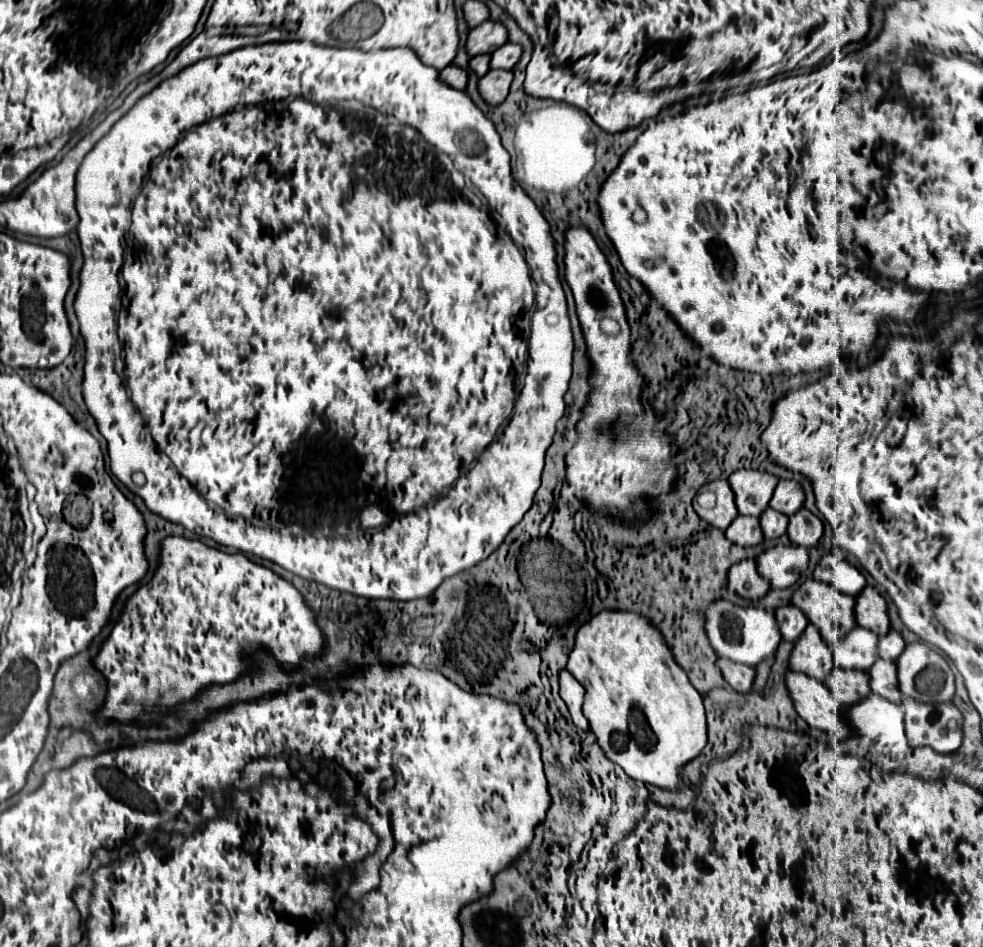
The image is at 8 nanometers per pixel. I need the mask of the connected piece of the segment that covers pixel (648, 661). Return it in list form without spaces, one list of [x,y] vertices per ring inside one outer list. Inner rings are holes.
[[[601,611],[579,627],[575,647],[569,655],[567,671],[585,687],[583,715],[587,717],[591,731],[595,733],[597,743],[605,755],[617,763],[631,779],[651,783],[667,791],[679,791],[683,787],[681,769],[707,745],[707,721],[703,697],[689,683],[685,671],[675,663],[661,633],[655,631],[655,627],[651,627],[651,623],[647,623],[647,619],[641,615],[629,611]],[[635,707],[643,713],[647,725],[643,727],[641,741],[637,741],[639,737],[635,737],[629,727],[631,711]]]

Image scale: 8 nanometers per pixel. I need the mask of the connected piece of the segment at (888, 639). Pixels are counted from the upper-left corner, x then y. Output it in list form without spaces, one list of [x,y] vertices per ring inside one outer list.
[[[891,629],[887,635],[883,635],[879,639],[879,651],[877,651],[877,655],[881,659],[895,661],[903,653],[903,649],[905,649],[905,641],[903,641],[901,633],[897,633],[897,631]]]

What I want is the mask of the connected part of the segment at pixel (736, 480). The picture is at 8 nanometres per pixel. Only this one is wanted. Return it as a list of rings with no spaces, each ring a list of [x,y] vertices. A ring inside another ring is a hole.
[[[739,469],[731,473],[729,485],[735,493],[735,503],[739,513],[759,517],[767,509],[777,483],[779,479],[767,471]]]

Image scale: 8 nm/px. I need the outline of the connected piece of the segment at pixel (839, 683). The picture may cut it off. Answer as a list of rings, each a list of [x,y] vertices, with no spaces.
[[[835,667],[831,671],[831,675],[827,677],[827,685],[831,689],[831,693],[835,695],[835,699],[841,705],[855,705],[861,699],[865,699],[871,693],[869,687],[869,673],[867,671],[859,671],[859,669],[841,669]]]

